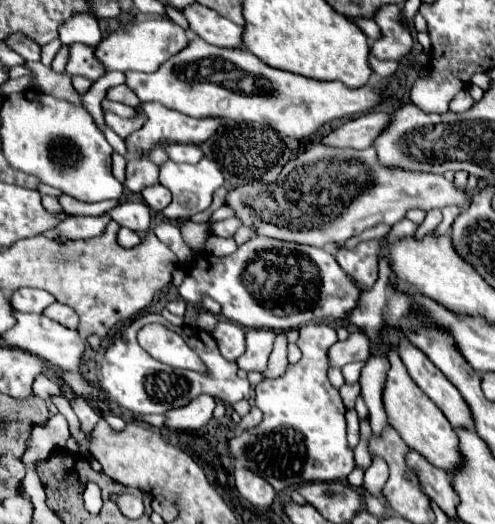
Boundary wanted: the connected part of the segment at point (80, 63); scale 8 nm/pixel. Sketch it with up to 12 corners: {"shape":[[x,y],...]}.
{"shape":[[71,45],[67,75],[97,81],[107,69],[95,47]]}

